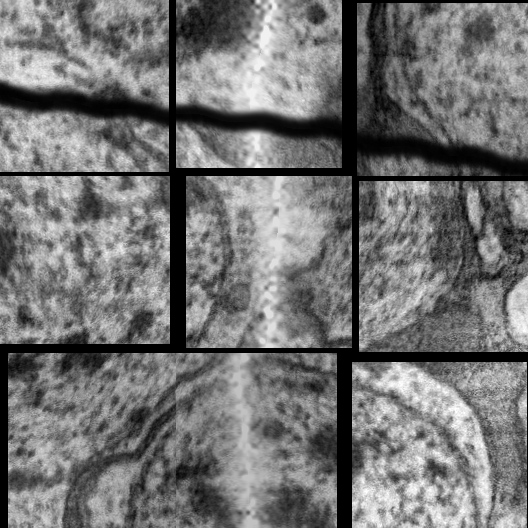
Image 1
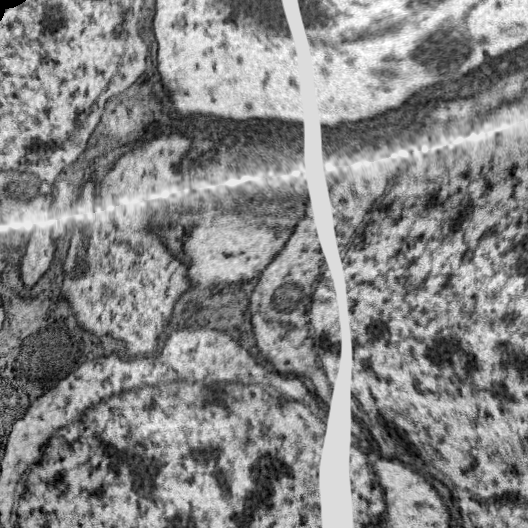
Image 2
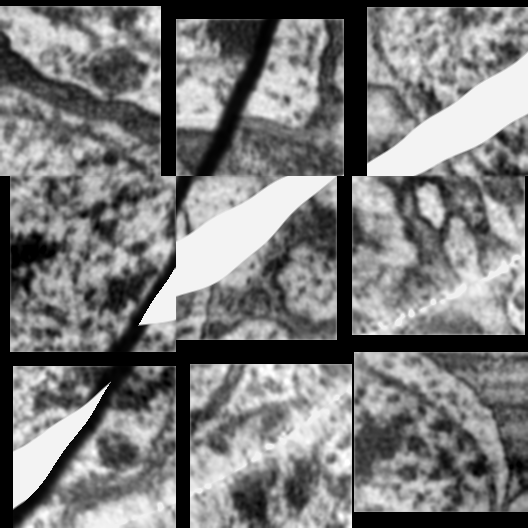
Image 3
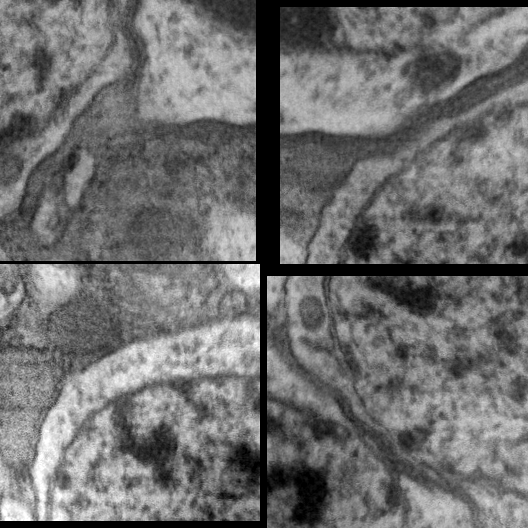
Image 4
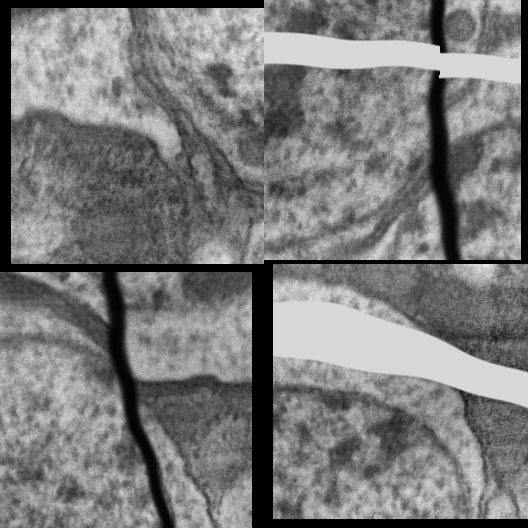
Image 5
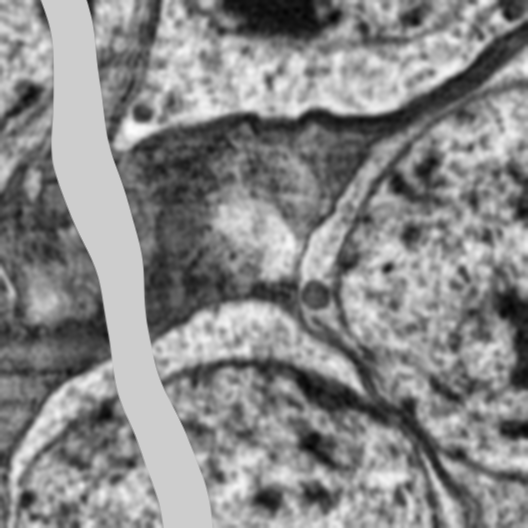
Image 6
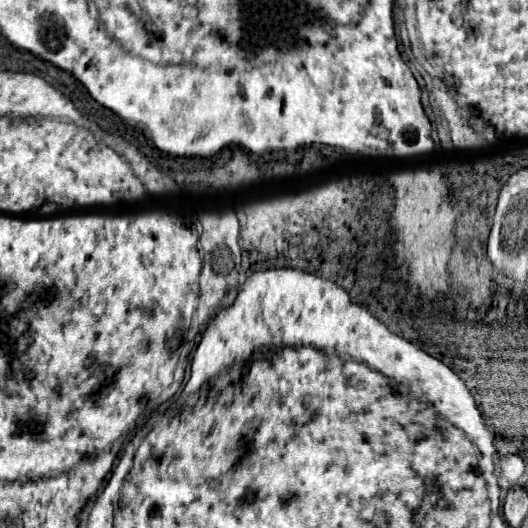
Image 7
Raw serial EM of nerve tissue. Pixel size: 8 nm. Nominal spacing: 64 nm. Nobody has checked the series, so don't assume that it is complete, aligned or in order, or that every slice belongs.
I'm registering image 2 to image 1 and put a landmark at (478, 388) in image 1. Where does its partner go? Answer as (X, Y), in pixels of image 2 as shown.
(11, 404)

